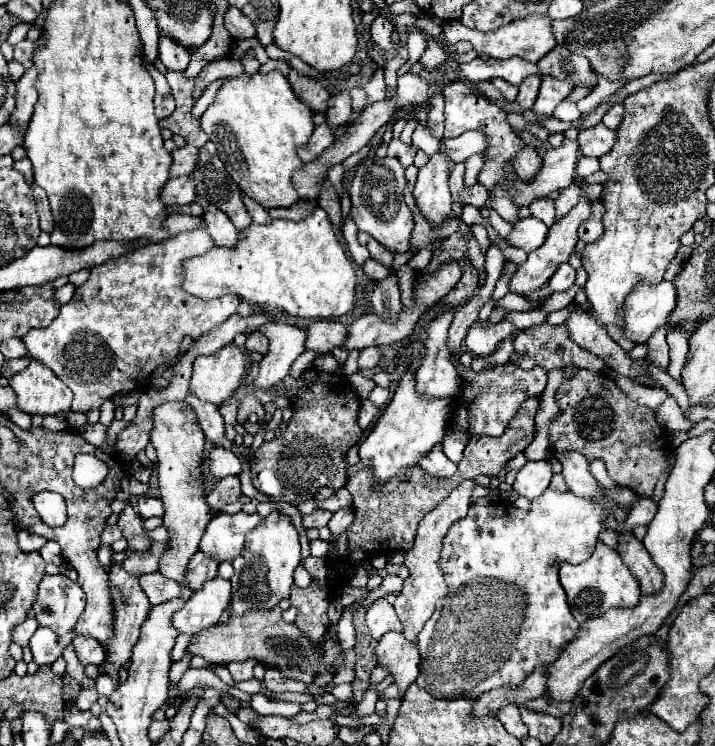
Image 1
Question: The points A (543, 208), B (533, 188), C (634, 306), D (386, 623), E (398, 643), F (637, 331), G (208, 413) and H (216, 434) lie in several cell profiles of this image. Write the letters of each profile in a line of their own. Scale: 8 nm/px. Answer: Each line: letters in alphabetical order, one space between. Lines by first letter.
A
B
C F
D
E
G H

